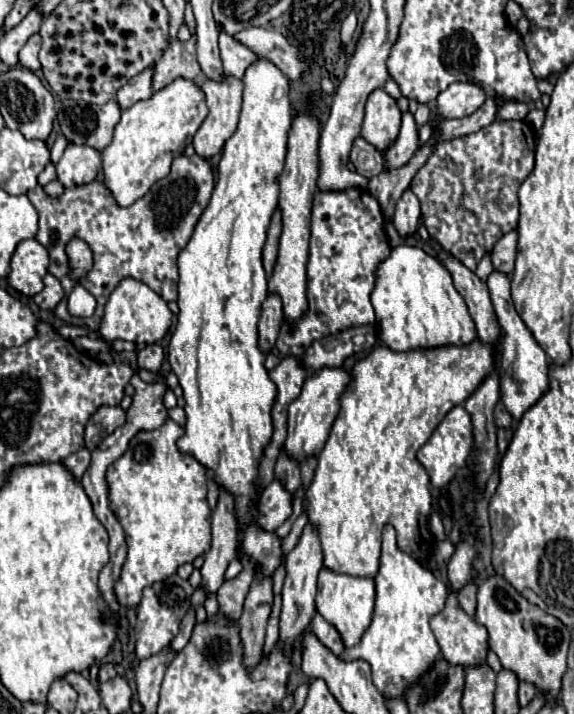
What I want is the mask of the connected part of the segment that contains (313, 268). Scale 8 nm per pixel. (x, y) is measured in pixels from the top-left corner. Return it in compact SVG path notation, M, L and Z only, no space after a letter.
M347 188L347 190L325 190L315 192L313 208L311 208L311 242L309 242L309 260L307 260L307 312L295 322L287 322L281 326L277 348L283 356L301 356L311 342L325 338L327 334L337 334L339 330L347 330L351 326L375 324L375 312L371 306L371 290L375 288L375 270L381 260L387 258L391 246L385 234L385 218L379 202L367 194L363 188Z

